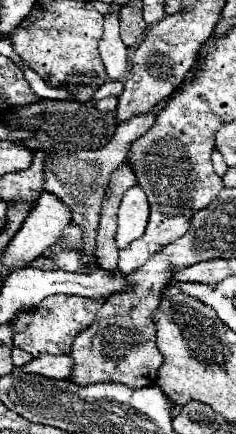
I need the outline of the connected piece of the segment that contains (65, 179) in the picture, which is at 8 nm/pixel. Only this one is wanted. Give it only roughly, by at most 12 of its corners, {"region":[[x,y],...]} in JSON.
{"region":[[158,108],[98,150],[50,152],[44,190],[72,210],[86,272],[98,268],[100,204]]}

